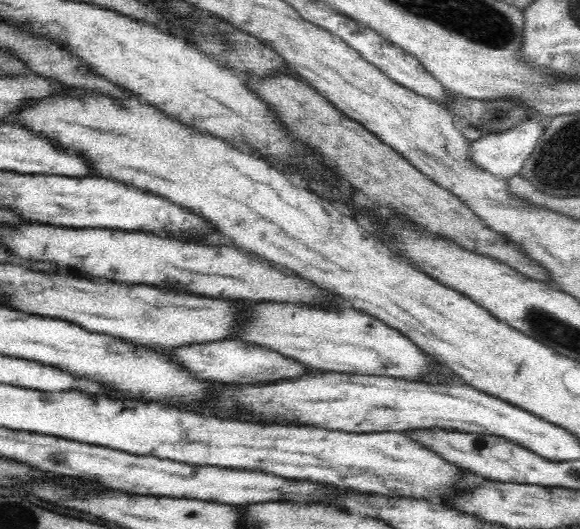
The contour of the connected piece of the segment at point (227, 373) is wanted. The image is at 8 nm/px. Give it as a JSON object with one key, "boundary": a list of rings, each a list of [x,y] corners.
{"boundary":[[[235,338],[178,345],[177,348],[156,348],[153,345],[151,349],[159,351],[165,358],[169,358],[170,362],[177,363],[177,367],[189,371],[189,374],[195,375],[197,379],[212,383],[261,384],[262,381],[285,380],[286,377],[297,377],[302,373],[311,372],[311,369],[279,355],[277,351],[241,342],[241,339]]]}

